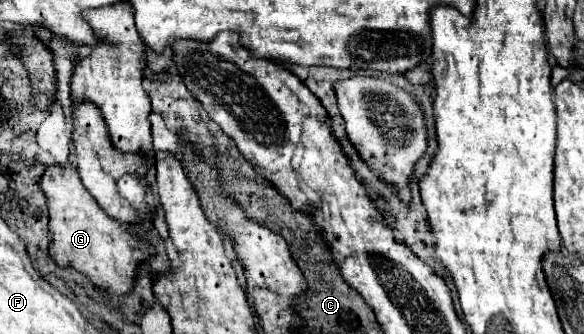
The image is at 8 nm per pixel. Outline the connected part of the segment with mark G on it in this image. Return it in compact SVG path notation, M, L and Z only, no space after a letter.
M74 164L66 168L58 168L58 166L48 168L46 174L40 178L40 188L46 194L48 210L50 210L52 260L60 268L74 268L76 272L88 276L90 282L96 288L100 288L104 294L110 296L130 294L134 290L138 266L156 254L152 246L148 246L144 240L138 240L134 236L134 232L144 232L148 224L144 222L138 226L128 226L106 216L106 212L98 208L90 192L86 192Z

